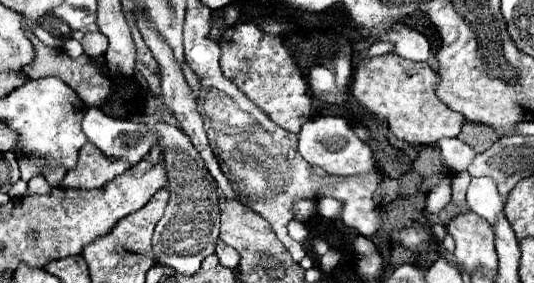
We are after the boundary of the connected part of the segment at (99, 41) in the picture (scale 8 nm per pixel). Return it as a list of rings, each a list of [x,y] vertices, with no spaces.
[[[88,31],[82,37],[82,47],[88,57],[100,57],[108,47],[108,39],[100,31]]]

